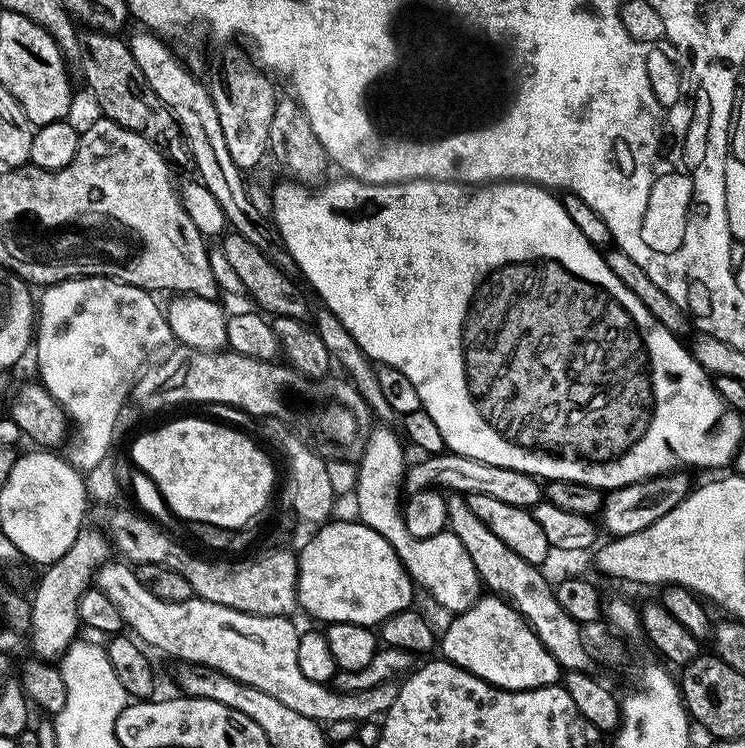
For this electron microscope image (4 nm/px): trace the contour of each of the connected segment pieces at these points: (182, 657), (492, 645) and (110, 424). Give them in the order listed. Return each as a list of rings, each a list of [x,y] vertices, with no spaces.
[[[119,563],[100,565],[94,573],[95,587],[100,588],[102,594],[114,602],[114,606],[118,606],[118,614],[122,614],[131,635],[149,649],[157,648],[173,656],[176,662],[214,668],[223,676],[262,690],[270,694],[270,698],[278,698],[282,706],[295,710],[297,714],[306,714],[306,718],[325,725],[338,722],[338,718],[371,721],[383,717],[390,706],[394,706],[394,698],[398,698],[400,693],[400,684],[395,680],[370,686],[370,690],[342,693],[328,684],[310,682],[310,678],[306,678],[298,667],[300,632],[291,624],[293,621],[289,617],[246,614],[199,598],[166,602],[162,598],[154,598],[154,594],[138,582],[131,563]]]
[[[484,594],[470,610],[453,615],[448,629],[442,632],[438,648],[443,659],[457,664],[462,670],[474,674],[496,688],[509,688],[511,692],[524,692],[528,688],[547,688],[561,679],[560,663],[542,646],[538,634],[520,617],[507,600]]]
[[[78,276],[75,280],[63,280],[57,284],[47,285],[41,292],[44,293],[41,296],[39,293],[38,296],[38,323],[34,328],[34,352],[36,348],[36,368],[40,371],[39,383],[44,385],[47,392],[59,402],[62,410],[68,415],[69,421],[74,427],[74,440],[76,436],[76,452],[78,455],[86,455],[88,448],[101,448],[99,450],[101,453],[111,453],[113,451],[111,449],[112,443],[114,443],[114,422],[117,421],[118,412],[122,410],[125,404],[129,403],[133,381],[135,381],[141,369],[149,363],[149,361],[147,362],[148,355],[151,352],[158,351],[167,340],[173,339],[165,309],[161,305],[160,308],[156,305],[157,297],[153,293],[138,286],[123,284],[122,281],[114,280],[110,276]]]

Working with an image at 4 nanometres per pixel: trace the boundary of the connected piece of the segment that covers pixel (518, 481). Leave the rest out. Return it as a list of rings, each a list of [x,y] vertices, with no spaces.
[[[447,450],[423,457],[420,462],[412,462],[406,469],[403,479],[403,491],[407,495],[419,495],[432,486],[449,488],[452,494],[486,494],[498,498],[498,502],[507,502],[510,506],[527,508],[536,507],[545,499],[541,481],[522,470],[510,470],[506,466],[494,466],[490,462],[478,462],[478,458],[466,458],[457,452]]]

